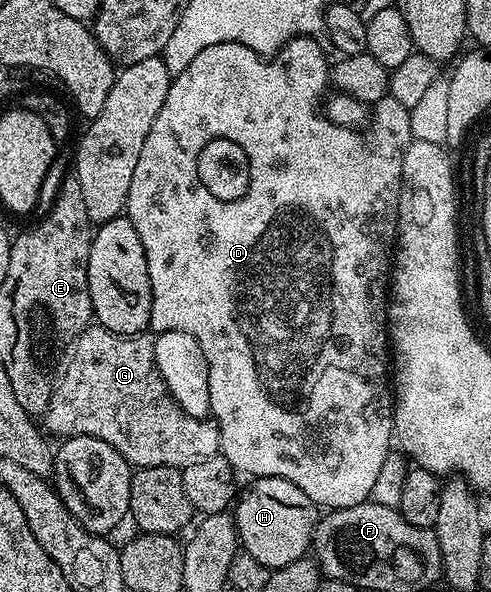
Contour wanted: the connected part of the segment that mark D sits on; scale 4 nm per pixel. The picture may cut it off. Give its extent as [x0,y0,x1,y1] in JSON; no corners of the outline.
[125,37,411,509]

